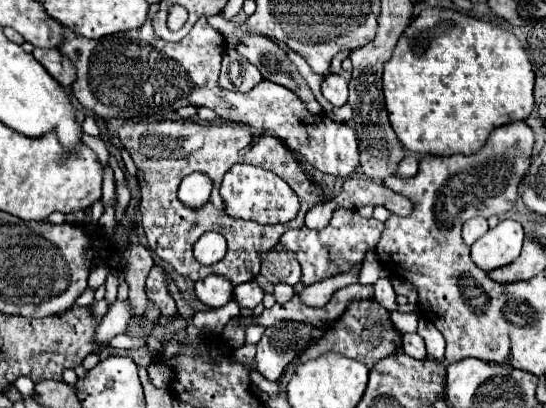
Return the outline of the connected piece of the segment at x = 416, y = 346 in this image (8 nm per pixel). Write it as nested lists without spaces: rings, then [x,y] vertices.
[[[417,333],[403,335],[403,353],[407,353],[413,359],[425,359],[427,357],[425,341]]]

